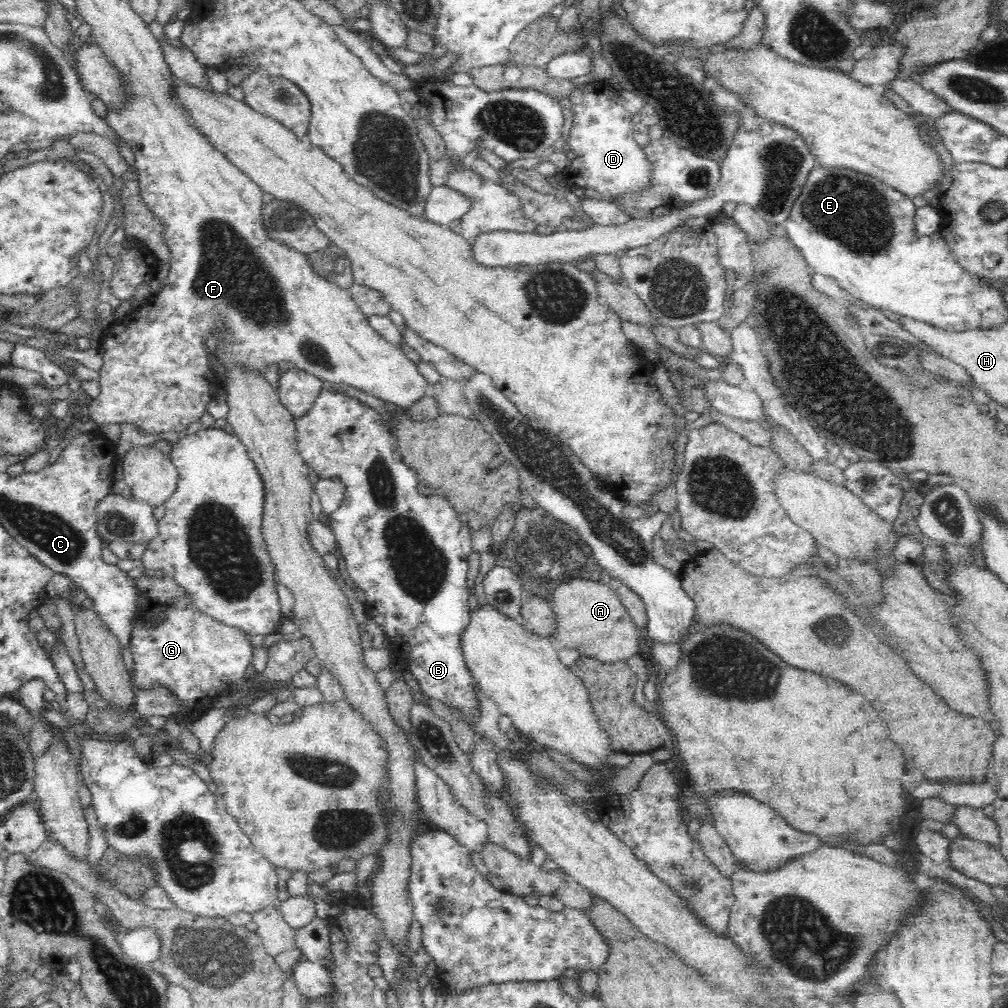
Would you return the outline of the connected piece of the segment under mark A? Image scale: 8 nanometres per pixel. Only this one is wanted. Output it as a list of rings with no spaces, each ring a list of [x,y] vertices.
[[[566,580],[553,592],[551,608],[558,617],[554,638],[566,648],[577,650],[581,656],[613,663],[626,661],[640,652],[640,629],[620,601],[620,595],[610,588],[610,582]]]

